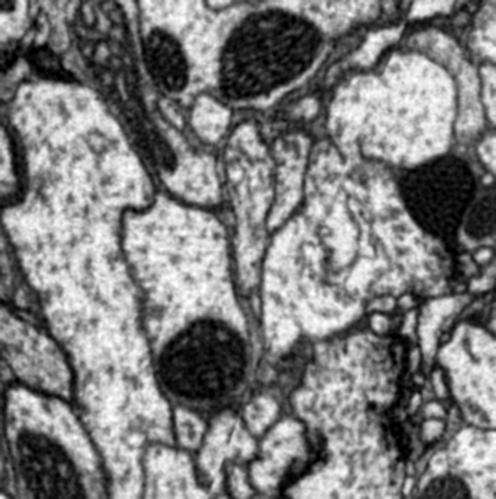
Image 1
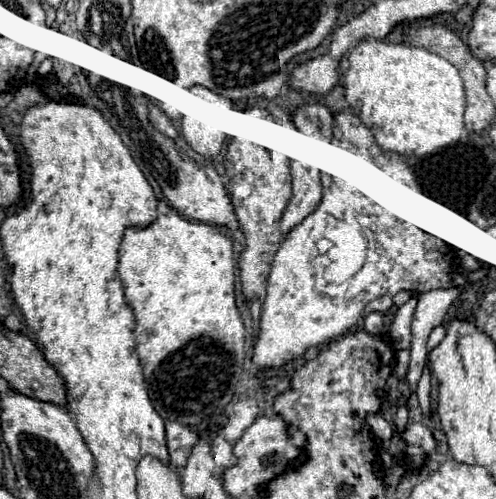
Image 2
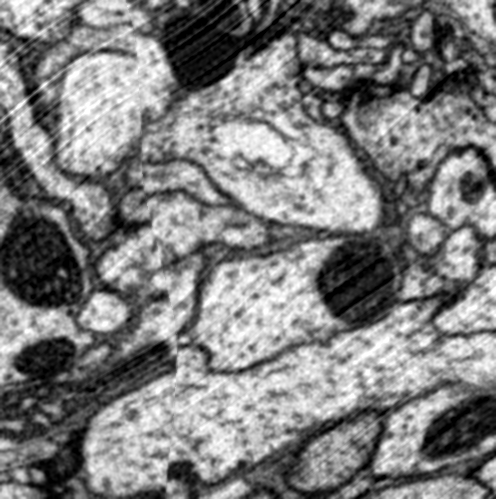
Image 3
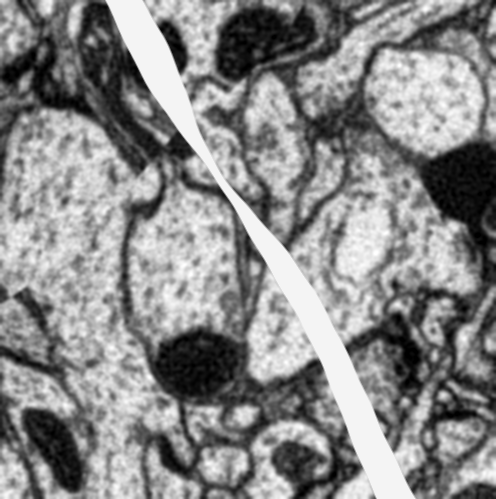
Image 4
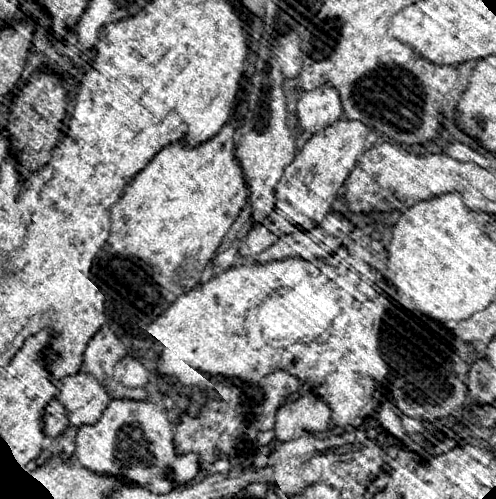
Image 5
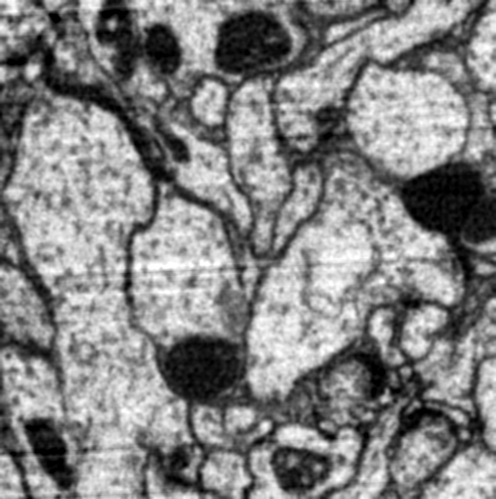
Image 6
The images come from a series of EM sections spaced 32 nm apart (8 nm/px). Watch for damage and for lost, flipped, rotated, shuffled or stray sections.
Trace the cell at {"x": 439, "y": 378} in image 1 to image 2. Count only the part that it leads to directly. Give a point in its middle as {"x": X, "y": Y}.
{"x": 424, "y": 389}

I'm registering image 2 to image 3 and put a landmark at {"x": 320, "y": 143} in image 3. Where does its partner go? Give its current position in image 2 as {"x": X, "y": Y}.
{"x": 344, "y": 309}

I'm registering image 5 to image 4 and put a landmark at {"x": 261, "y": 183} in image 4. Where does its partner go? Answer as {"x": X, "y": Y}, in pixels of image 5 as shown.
{"x": 272, "y": 202}

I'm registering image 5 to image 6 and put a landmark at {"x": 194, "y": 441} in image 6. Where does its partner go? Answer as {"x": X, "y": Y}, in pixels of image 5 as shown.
{"x": 82, "y": 355}

